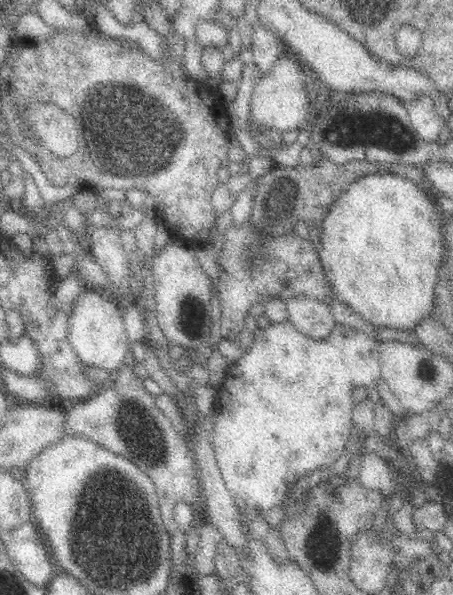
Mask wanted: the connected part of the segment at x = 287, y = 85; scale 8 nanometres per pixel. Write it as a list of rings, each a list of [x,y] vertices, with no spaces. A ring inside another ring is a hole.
[[[282,50],[281,58],[271,68],[269,76],[262,76],[259,84],[255,86],[251,103],[250,119],[258,123],[257,129],[261,131],[271,130],[277,133],[297,131],[309,125],[312,117],[309,111],[309,98],[307,97],[307,86],[305,86],[305,75],[301,70],[301,64],[295,62],[291,52]]]

